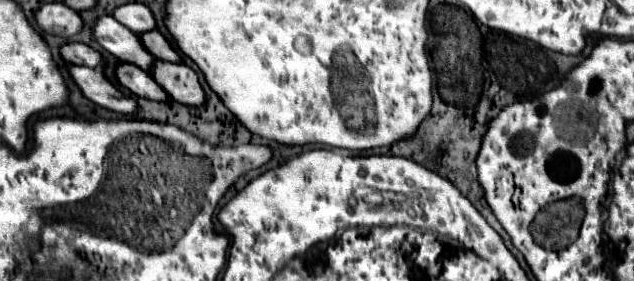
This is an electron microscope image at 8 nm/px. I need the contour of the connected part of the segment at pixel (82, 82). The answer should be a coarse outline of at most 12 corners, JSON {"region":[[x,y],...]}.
{"region":[[69,67],[83,95],[115,113],[135,115],[139,103],[101,69]]}

